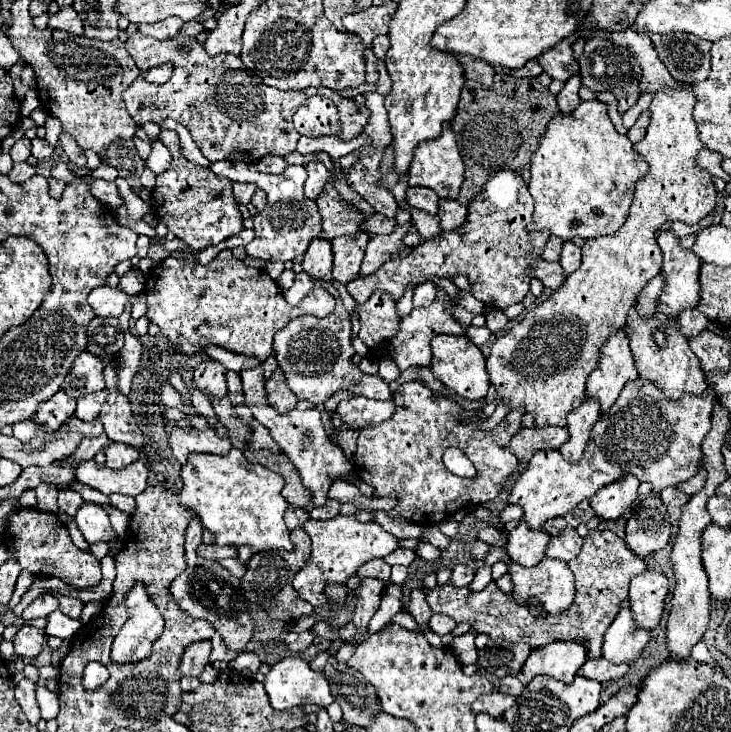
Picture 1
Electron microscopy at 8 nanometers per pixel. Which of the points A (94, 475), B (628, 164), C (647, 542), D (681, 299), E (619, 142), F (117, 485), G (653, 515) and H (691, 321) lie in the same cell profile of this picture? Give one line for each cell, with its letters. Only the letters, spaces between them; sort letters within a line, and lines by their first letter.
A F
B E
C G
D
H

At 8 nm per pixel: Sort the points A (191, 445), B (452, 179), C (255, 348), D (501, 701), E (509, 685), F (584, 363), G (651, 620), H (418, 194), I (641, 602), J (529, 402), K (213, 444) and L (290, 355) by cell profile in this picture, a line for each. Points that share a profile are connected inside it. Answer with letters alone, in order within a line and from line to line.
A K
B
C
D
E
F J
G I
H
L

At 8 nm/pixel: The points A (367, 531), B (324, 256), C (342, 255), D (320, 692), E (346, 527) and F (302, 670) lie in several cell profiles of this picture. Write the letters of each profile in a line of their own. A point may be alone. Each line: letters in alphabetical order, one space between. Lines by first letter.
A E
B
C
D F

